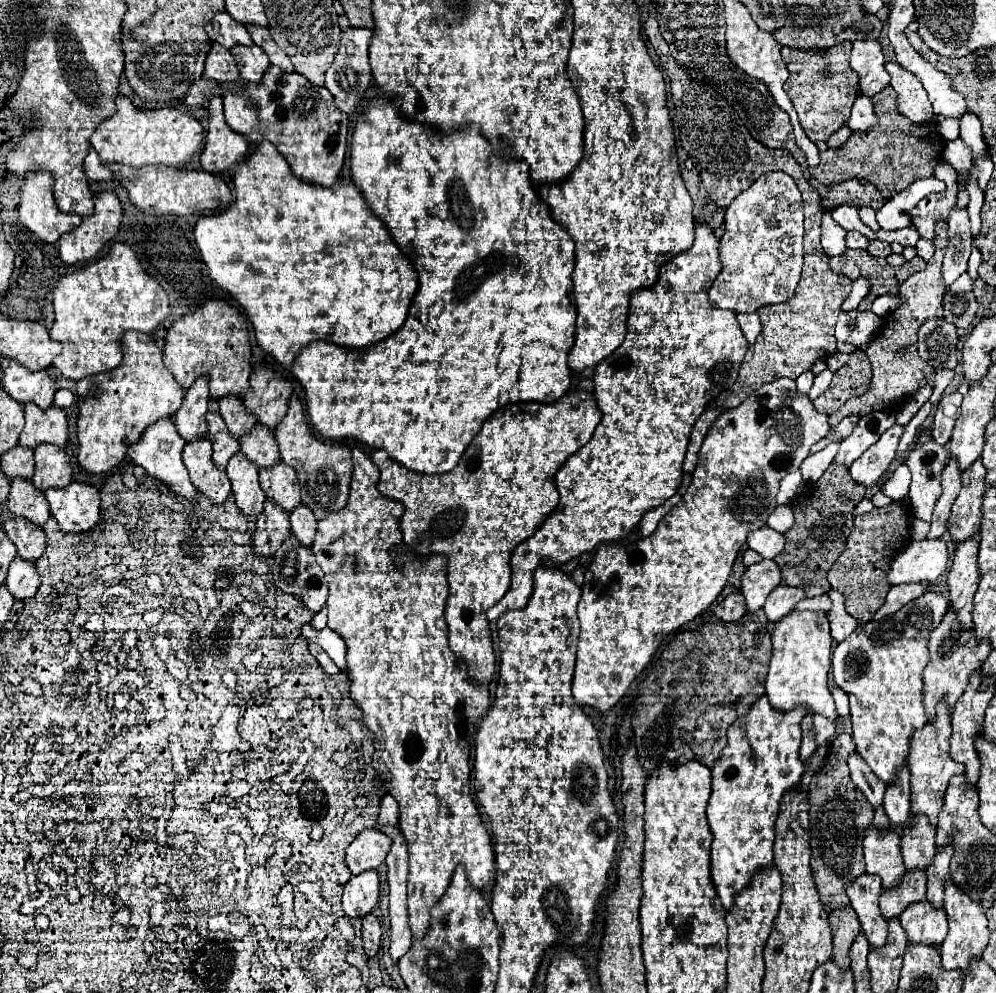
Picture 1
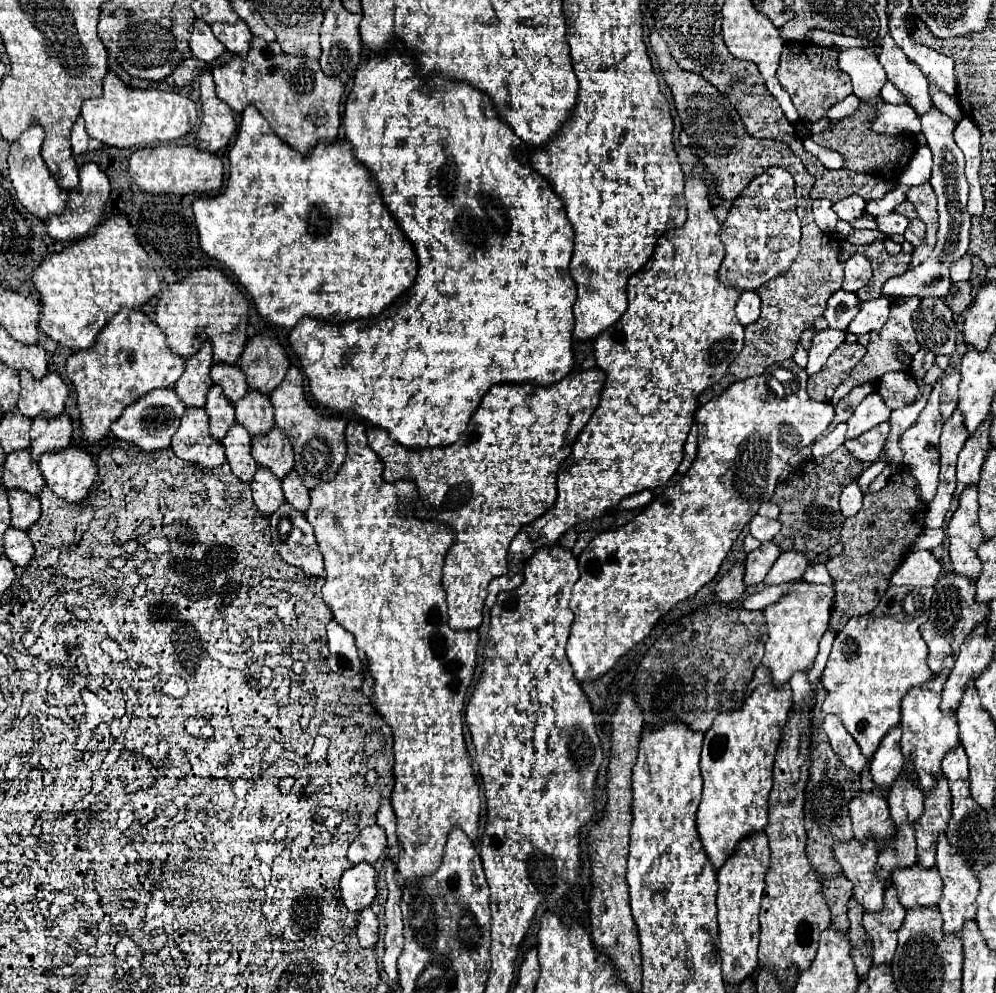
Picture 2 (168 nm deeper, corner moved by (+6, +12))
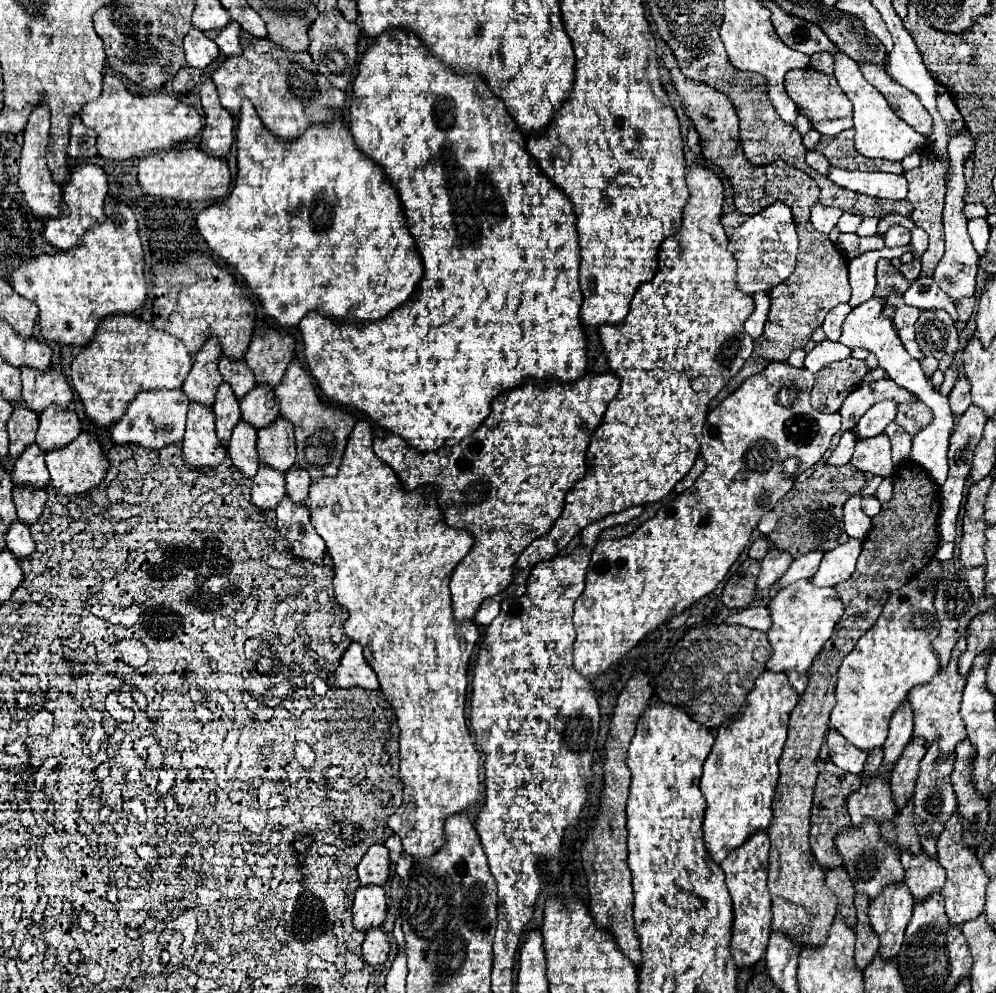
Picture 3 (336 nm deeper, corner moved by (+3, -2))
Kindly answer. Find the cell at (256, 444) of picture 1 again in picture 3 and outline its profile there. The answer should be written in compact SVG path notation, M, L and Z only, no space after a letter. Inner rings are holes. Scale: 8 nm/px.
M256 384L240 400L240 410L242 410L242 418L254 428L264 428L270 422L274 422L274 418L280 416L276 394L268 384Z

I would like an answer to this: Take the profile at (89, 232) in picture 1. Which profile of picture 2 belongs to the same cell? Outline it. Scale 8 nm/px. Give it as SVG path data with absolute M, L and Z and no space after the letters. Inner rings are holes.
M89 162L85 164L81 170L79 170L79 188L73 190L69 194L69 202L67 202L67 210L55 218L49 218L47 220L47 232L53 240L59 240L59 242L75 242L83 236L87 236L91 230L95 230L95 226L101 224L101 218L103 218L103 210L105 210L105 204L109 200L109 194L111 194L111 184L109 184L109 178L105 176L105 172L101 172L97 168L97 164Z

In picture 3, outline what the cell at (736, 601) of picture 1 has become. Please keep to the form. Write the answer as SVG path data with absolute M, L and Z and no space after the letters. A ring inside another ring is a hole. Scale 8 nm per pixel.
M746 558L738 570L726 580L722 600L726 606L748 606L756 594L756 578L760 572L760 562Z

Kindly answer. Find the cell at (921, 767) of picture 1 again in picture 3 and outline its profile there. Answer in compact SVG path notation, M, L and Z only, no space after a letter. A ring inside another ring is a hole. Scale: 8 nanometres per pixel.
M966 634L954 646L948 666L940 668L930 682L914 686L908 694L914 708L914 736L922 736L928 744L938 742L942 752L940 760L946 760L950 752L956 748L956 744L966 740L966 724L960 716L960 702L962 702L962 690L966 686L966 678L958 672L958 656L964 650L966 650Z

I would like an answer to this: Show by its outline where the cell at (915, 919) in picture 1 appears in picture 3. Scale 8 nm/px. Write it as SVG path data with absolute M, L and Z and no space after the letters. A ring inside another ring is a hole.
M902 848L900 860L904 866L904 884L910 888L916 900L924 900L936 890L942 890L946 882L946 872L936 858L930 858L924 850L920 854L912 854Z

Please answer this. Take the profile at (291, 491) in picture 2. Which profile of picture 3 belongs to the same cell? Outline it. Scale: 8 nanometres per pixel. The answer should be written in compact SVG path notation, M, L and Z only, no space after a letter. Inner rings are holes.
M292 466L286 472L286 494L294 500L294 502L304 502L304 498L308 496L308 486L310 486L310 476L306 470L302 470L300 466Z

